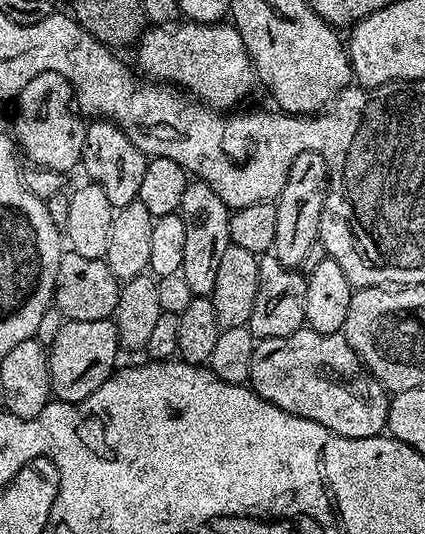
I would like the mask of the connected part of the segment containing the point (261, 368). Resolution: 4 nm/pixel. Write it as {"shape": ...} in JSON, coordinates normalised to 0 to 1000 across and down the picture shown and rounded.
{"shape":[[[715,616],[692,620],[675,635],[607,637],[586,723],[624,751],[699,781],[746,788],[814,822],[899,815],[911,798],[915,734],[875,706],[805,625],[767,627]]]}

